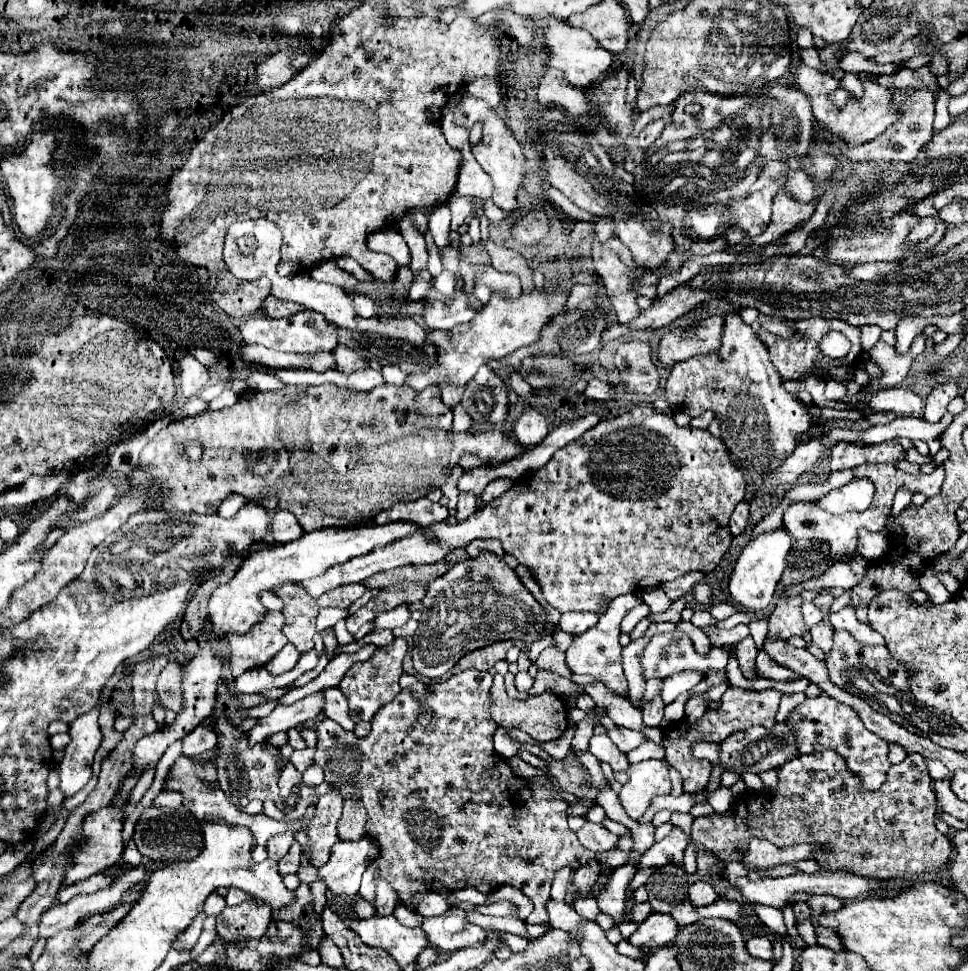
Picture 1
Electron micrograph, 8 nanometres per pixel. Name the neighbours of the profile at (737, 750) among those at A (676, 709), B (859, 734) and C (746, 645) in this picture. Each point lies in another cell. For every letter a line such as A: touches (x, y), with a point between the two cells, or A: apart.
A: apart
B: touches (792, 736)
C: apart

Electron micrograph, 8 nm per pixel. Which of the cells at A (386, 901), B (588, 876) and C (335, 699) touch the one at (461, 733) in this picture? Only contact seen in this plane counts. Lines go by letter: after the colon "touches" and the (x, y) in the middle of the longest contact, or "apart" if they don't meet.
A: touches (388, 881)
B: touches (587, 864)
C: touches (338, 723)

